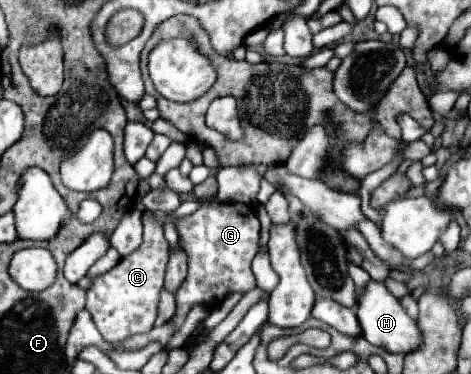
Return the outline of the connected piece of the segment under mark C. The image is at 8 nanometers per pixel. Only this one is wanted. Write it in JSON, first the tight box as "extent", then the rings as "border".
{"extent":[87,216,169,344],"border":[[[143,216],[143,244],[139,246],[139,250],[135,250],[127,258],[121,258],[115,268],[95,278],[91,288],[87,290],[87,310],[107,344],[119,344],[129,336],[147,334],[153,328],[167,260],[169,250],[163,236],[163,226],[149,216]]]}

